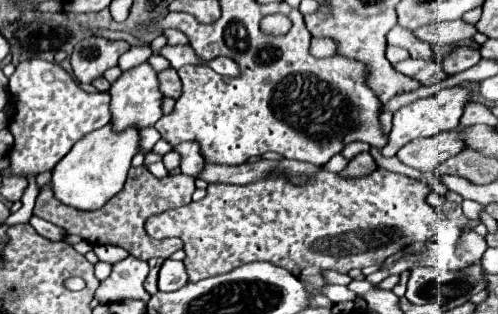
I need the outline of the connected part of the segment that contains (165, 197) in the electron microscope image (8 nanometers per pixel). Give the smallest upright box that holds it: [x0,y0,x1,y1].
[34,166,196,260]

